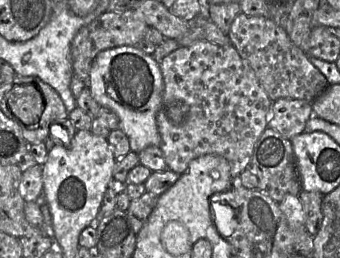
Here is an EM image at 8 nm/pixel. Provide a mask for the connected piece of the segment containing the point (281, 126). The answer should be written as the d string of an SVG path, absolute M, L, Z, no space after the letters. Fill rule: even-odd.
M289 98L273 101L268 127L291 140L305 132L307 122L314 114L311 103Z

